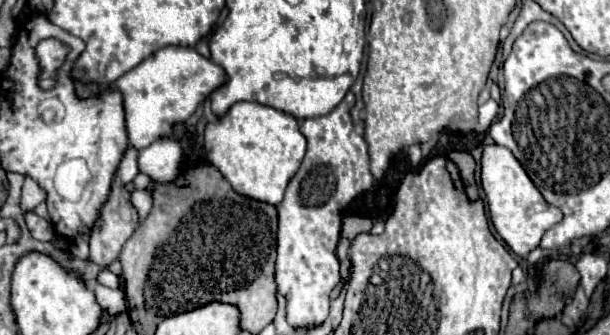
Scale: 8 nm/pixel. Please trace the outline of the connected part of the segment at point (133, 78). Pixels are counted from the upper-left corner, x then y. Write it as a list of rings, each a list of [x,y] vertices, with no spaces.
[[[165,46],[145,58],[115,82],[117,90],[123,94],[125,124],[131,146],[141,150],[159,136],[171,136],[171,126],[189,120],[197,106],[223,82],[225,70],[192,47]]]

